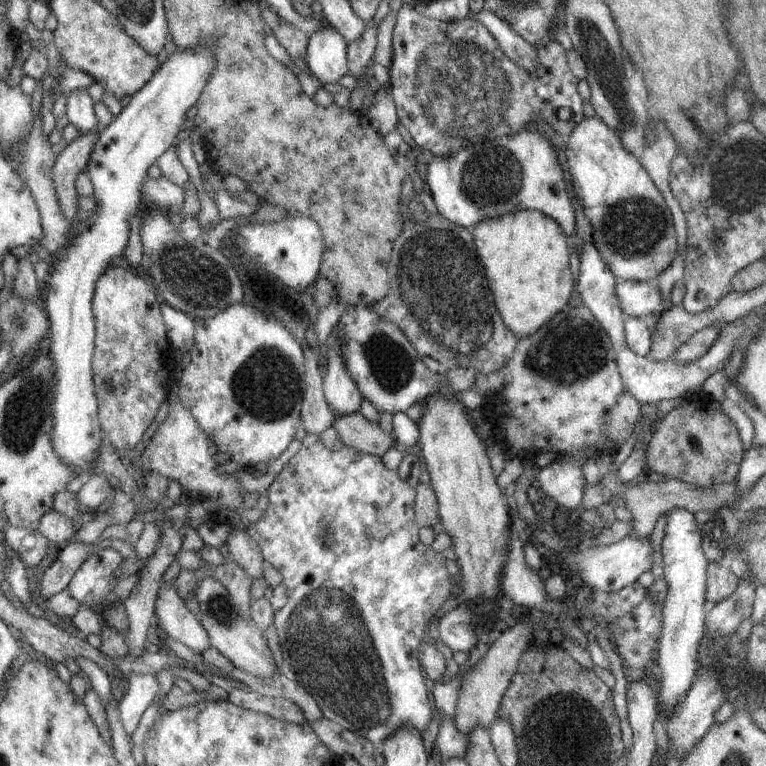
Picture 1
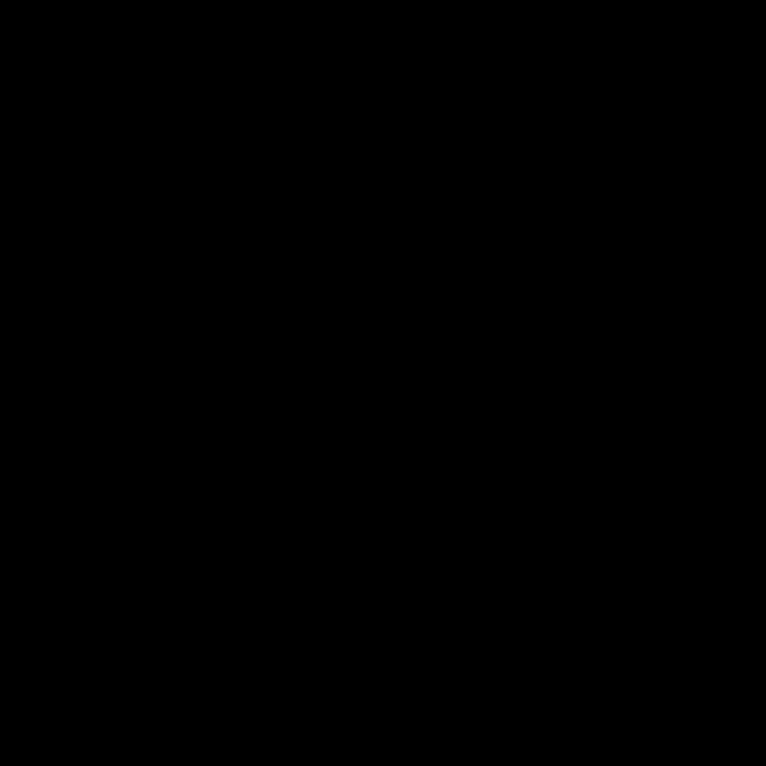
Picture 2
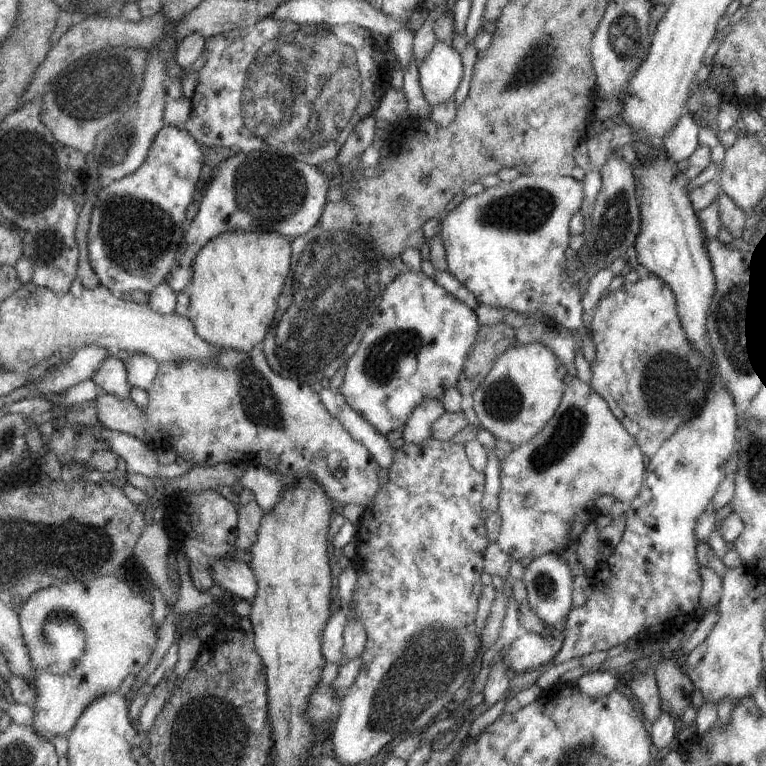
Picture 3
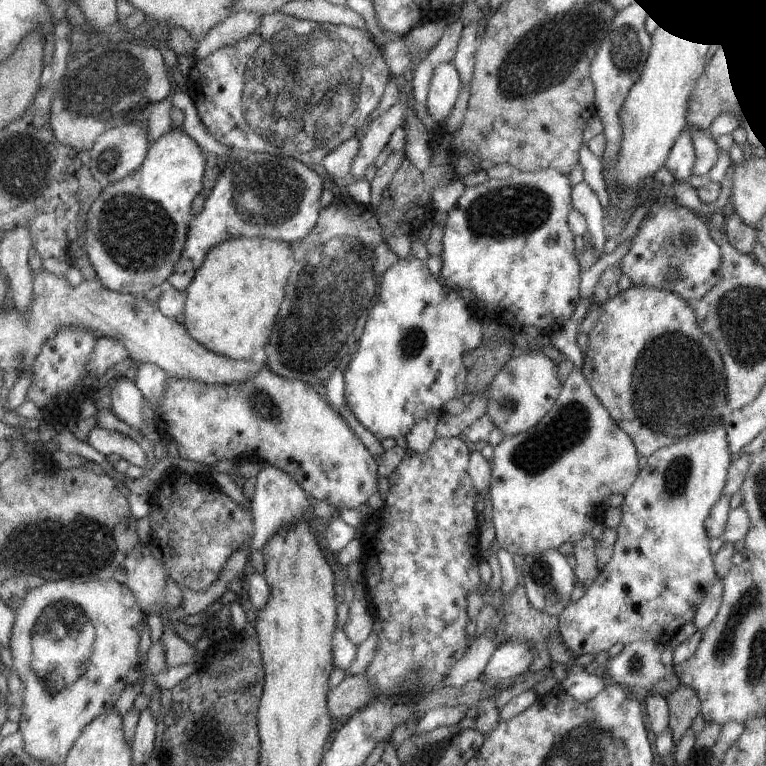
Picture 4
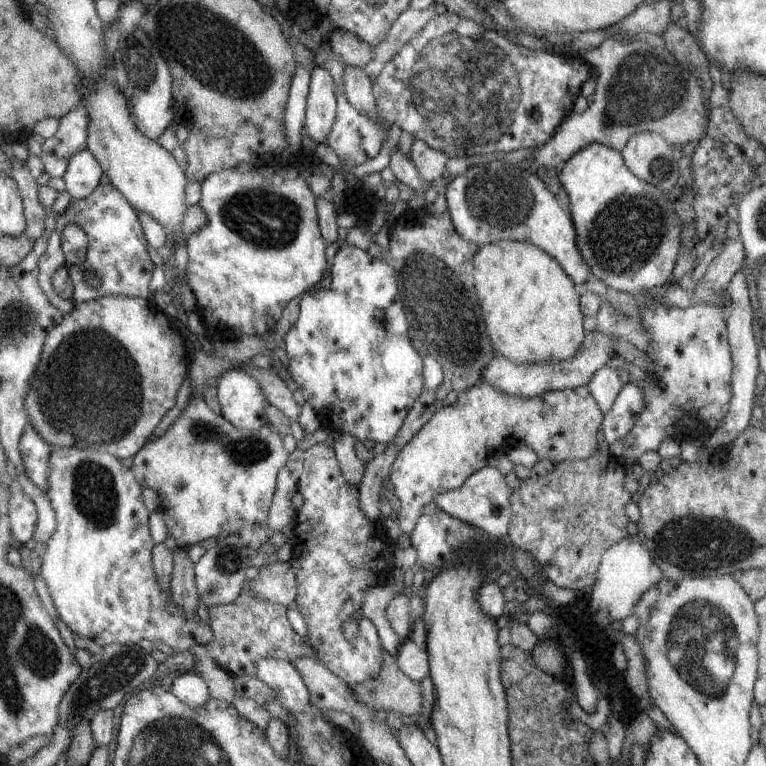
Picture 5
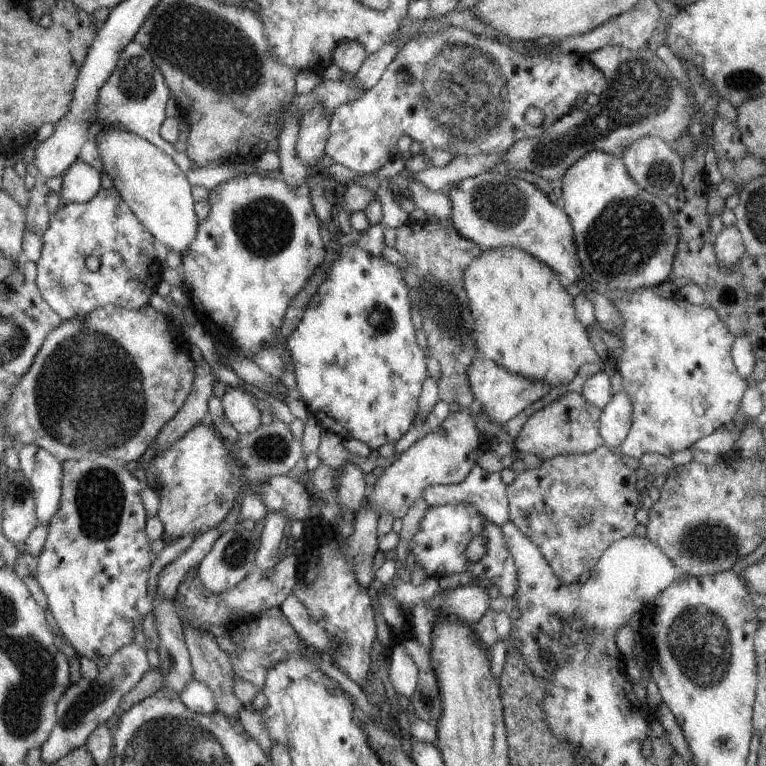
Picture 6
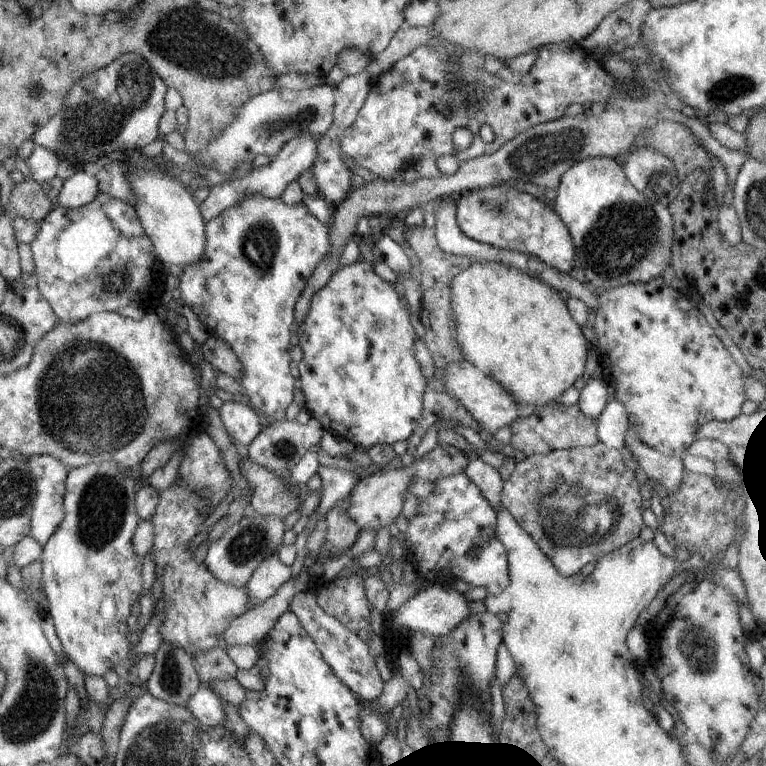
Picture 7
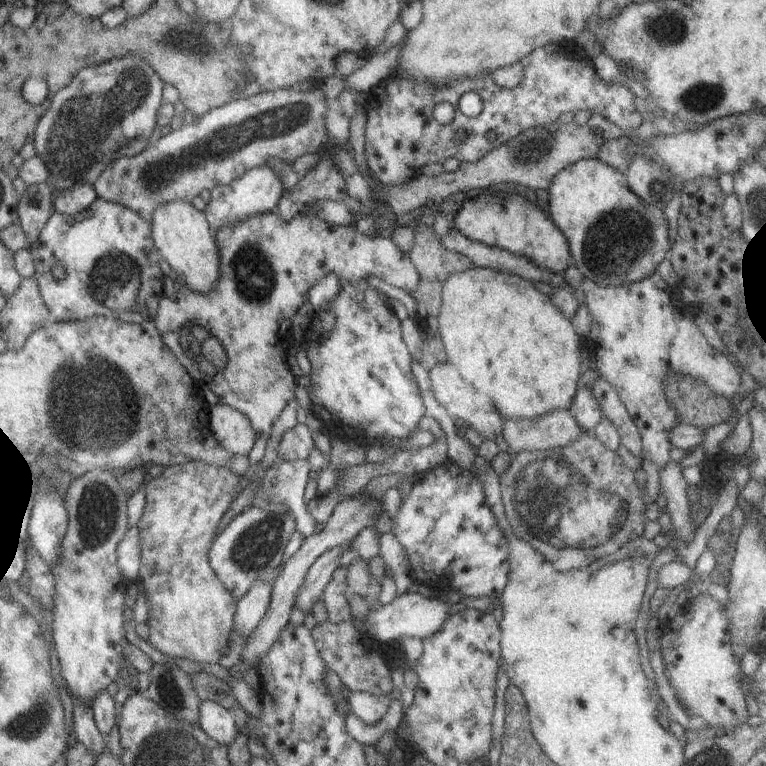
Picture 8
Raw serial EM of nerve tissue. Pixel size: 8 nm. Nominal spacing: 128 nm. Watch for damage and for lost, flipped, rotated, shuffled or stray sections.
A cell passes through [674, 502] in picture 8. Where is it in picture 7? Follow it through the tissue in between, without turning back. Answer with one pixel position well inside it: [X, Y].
[668, 471]

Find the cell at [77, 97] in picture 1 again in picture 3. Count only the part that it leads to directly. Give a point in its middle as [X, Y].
[681, 144]

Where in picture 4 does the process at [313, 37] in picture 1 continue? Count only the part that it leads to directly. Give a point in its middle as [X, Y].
[444, 88]

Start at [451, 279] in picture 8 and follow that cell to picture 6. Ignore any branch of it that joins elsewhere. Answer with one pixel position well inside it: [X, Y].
[526, 322]

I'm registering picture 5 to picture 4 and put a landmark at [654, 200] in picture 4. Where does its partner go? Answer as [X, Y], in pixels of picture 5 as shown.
[111, 200]

